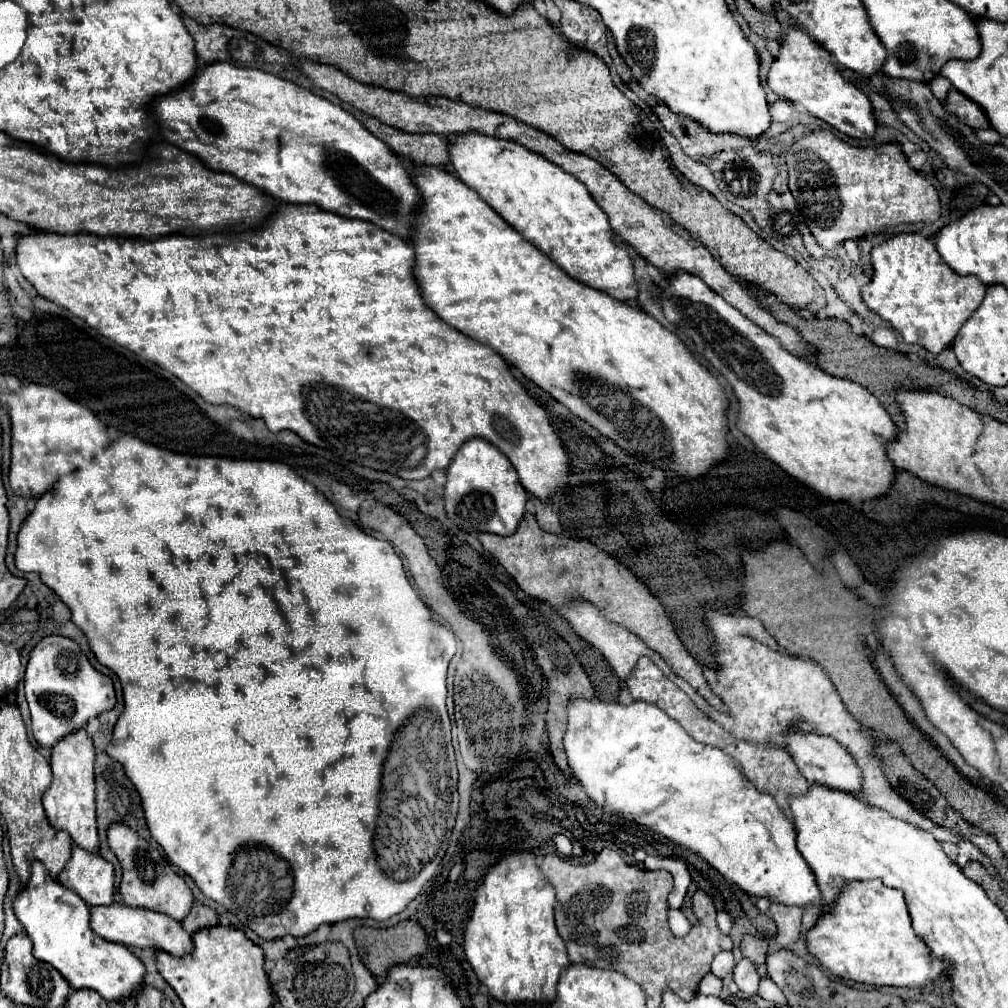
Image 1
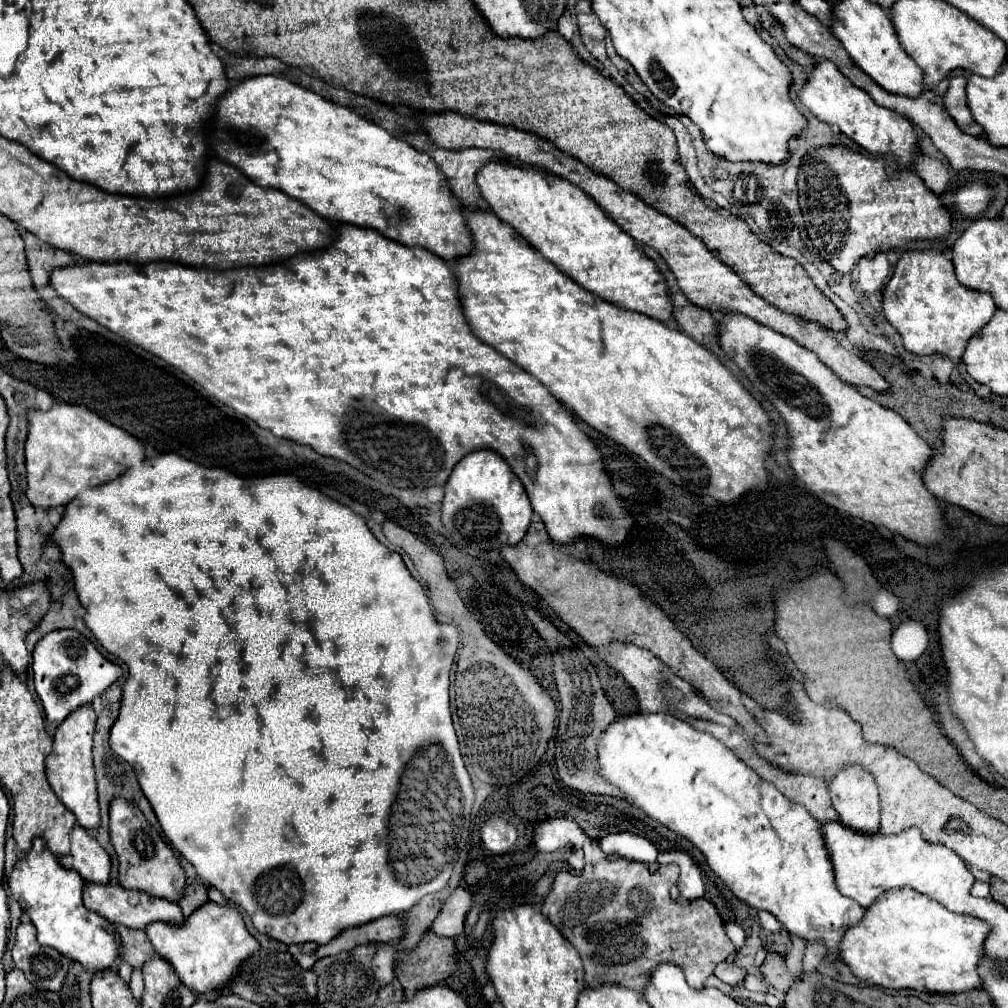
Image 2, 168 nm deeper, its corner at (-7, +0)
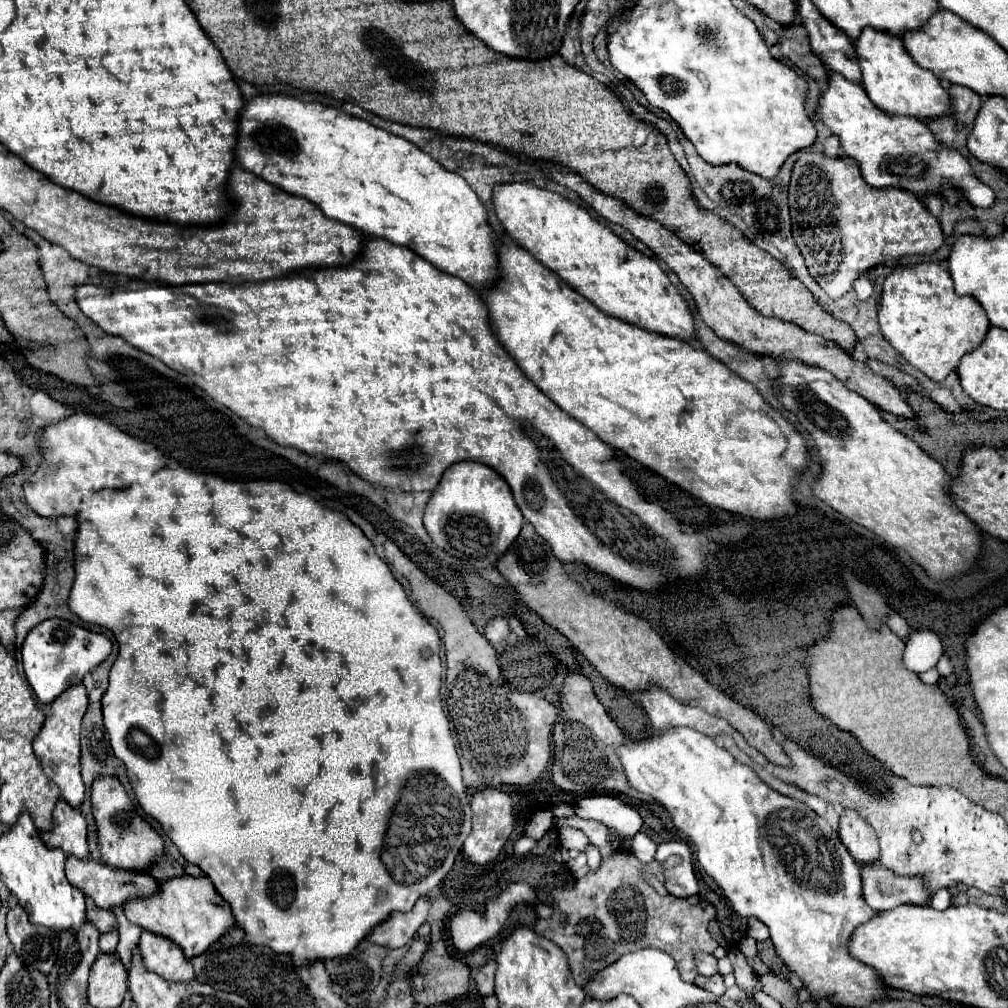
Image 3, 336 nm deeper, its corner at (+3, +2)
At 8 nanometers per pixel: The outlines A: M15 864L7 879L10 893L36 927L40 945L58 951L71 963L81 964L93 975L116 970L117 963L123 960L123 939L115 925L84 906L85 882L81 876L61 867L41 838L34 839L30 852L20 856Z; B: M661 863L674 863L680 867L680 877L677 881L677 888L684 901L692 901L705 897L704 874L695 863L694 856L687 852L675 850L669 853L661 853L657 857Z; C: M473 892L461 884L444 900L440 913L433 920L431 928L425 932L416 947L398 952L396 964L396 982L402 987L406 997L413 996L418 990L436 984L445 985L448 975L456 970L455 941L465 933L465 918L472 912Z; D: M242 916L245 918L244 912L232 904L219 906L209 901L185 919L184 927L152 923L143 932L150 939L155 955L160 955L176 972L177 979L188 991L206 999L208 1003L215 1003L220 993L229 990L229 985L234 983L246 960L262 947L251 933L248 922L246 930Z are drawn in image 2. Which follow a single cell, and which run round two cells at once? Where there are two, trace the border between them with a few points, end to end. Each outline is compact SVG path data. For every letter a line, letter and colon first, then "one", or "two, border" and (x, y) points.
A: one
B: one
C: two, border (429, 930), (438, 935), (450, 937), (454, 941)
D: one

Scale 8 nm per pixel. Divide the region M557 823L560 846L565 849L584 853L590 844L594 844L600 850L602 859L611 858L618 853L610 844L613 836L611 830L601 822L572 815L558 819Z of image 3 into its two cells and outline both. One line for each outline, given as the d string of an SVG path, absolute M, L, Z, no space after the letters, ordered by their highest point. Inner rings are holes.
M572 815L571 817L562 817L557 820L558 827L573 827L577 830L582 830L588 839L592 841L592 844L600 850L600 856L602 859L611 858L618 852L612 849L612 844L610 844L611 838L613 836L611 830L607 826L597 822L596 820L579 818L577 815Z
M558 827L557 828L559 839L560 839L560 846L564 847L568 850L577 850L581 851L582 853L586 852L586 849L592 841L588 839L588 836L582 832L582 830L577 830L573 827Z

